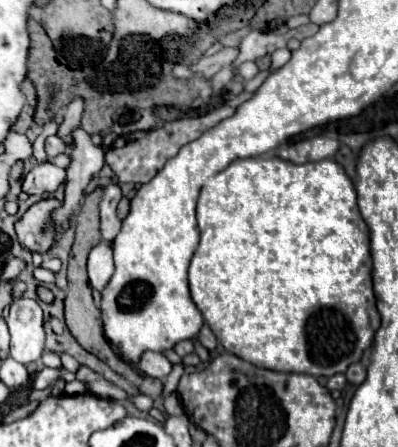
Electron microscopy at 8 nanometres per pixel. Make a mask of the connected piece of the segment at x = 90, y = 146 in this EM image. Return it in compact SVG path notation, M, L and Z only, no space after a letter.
M84 129L74 131L74 149L70 155L72 155L72 163L66 169L68 179L64 187L66 199L62 207L52 213L52 219L58 225L60 235L68 227L68 217L72 217L72 213L80 207L84 187L104 167L104 149L96 147Z

